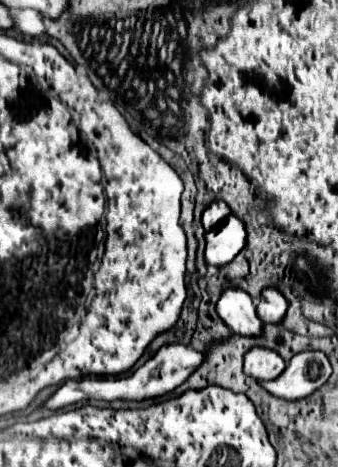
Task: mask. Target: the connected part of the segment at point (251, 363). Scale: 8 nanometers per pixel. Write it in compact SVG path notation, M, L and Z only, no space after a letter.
M251 348L245 354L243 372L255 380L275 380L285 370L283 358L269 348Z

